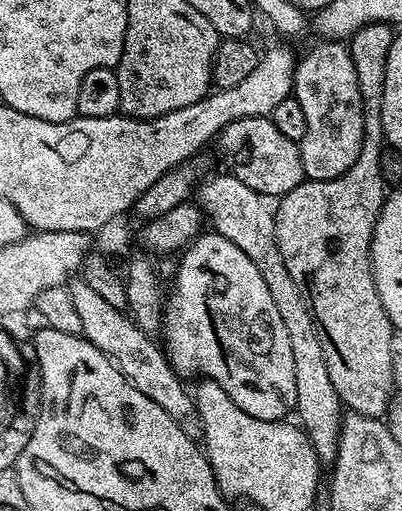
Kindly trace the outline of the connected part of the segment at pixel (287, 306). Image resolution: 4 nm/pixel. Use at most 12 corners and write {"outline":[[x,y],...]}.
{"outline":[[228,173],[200,180],[212,230],[263,273],[295,360],[296,418],[332,465],[343,404],[321,333],[275,241],[266,196]]}

